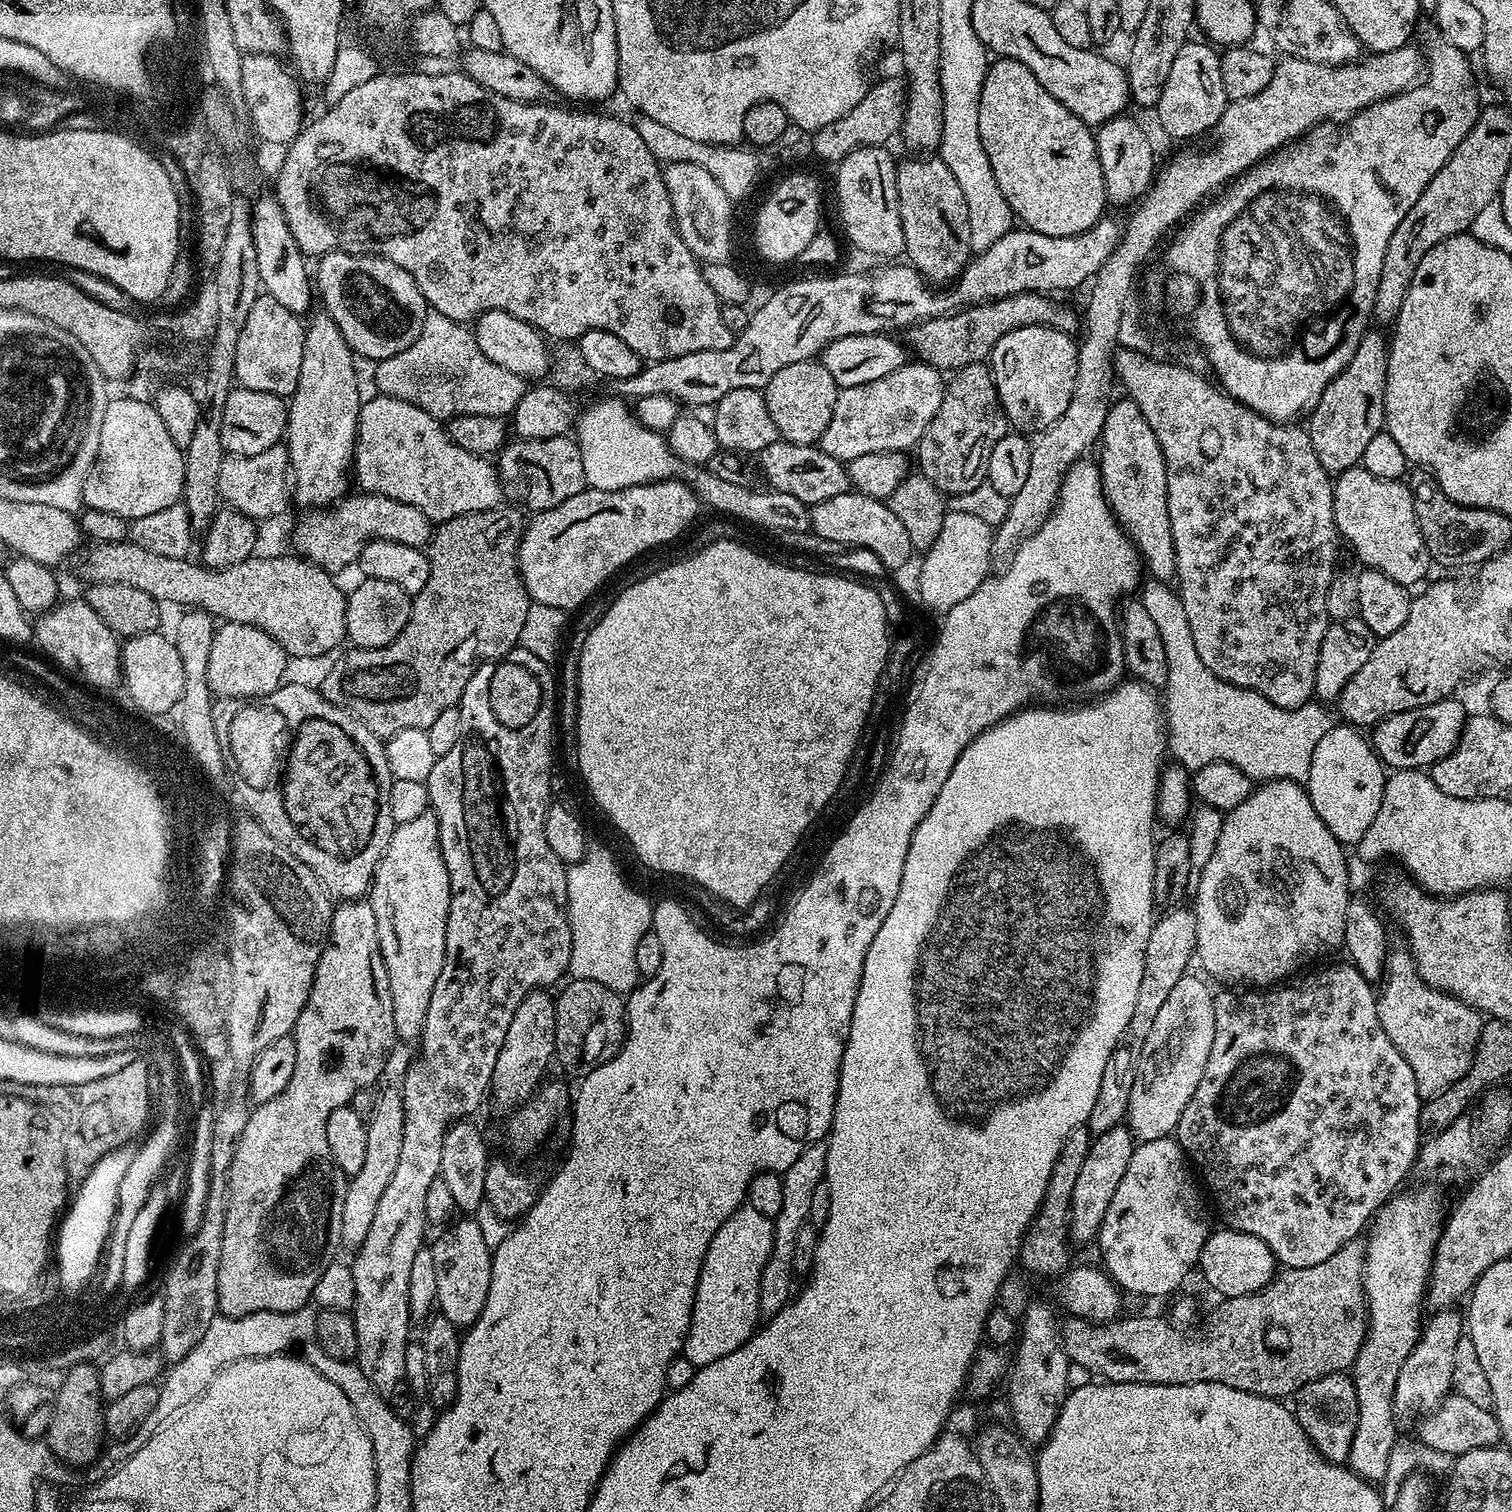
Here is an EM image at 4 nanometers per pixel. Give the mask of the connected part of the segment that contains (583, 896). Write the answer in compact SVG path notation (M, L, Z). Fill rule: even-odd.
M589 847L579 862L567 869L566 911L572 935L568 972L575 979L602 982L610 990L627 994L642 980L634 954L652 927L653 901L628 885L608 848Z

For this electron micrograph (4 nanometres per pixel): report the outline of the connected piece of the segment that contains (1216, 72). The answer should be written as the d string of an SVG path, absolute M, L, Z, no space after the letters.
M1189 42L1182 46L1182 50L1178 50L1178 55L1170 66L1170 75L1166 77L1166 86L1162 86L1162 98L1158 98L1154 109L1154 115L1160 123L1161 130L1172 140L1192 140L1203 132L1211 133L1230 103L1226 86L1222 86L1221 53L1211 43L1203 43Z

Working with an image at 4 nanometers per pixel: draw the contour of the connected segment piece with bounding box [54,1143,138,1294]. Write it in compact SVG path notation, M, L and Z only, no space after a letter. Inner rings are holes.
M135 1143L124 1144L116 1151L104 1155L98 1163L91 1168L90 1174L81 1184L77 1194L63 1215L56 1232L54 1262L58 1264L61 1288L70 1294L77 1294L86 1284L93 1281L94 1273L99 1269L106 1241L111 1231L119 1200L119 1187L135 1158L137 1151Z

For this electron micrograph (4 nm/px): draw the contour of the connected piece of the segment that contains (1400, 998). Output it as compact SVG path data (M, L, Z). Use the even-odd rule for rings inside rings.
M1404 950L1389 951L1382 987L1376 1001L1382 1030L1386 1030L1390 1042L1394 1042L1410 1070L1414 1070L1421 1101L1433 1100L1470 1070L1480 1037L1481 1013L1454 996L1429 988L1418 974L1415 960Z

